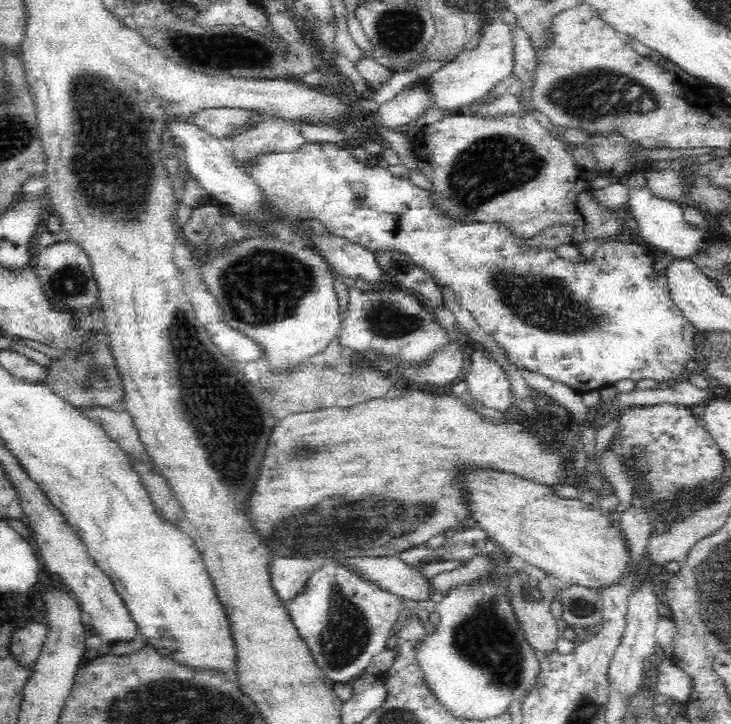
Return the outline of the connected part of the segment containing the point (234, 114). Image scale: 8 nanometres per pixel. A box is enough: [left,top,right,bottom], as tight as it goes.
[192,108,254,139]

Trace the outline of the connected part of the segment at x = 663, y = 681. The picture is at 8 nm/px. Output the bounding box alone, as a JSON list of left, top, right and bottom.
[655,660,690,704]

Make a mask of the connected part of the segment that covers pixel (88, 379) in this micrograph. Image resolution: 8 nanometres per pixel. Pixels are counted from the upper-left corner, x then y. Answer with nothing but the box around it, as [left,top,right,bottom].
[38,330,125,409]

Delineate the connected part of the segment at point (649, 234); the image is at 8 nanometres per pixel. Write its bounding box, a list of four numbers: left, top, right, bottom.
[627,186,708,259]

